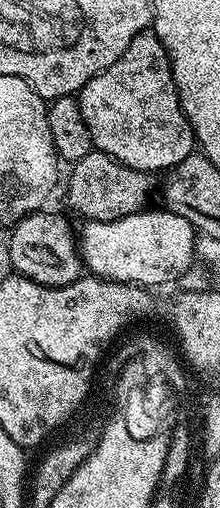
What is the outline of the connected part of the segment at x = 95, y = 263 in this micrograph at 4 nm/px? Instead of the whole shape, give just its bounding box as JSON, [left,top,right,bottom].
[79,207,198,287]

